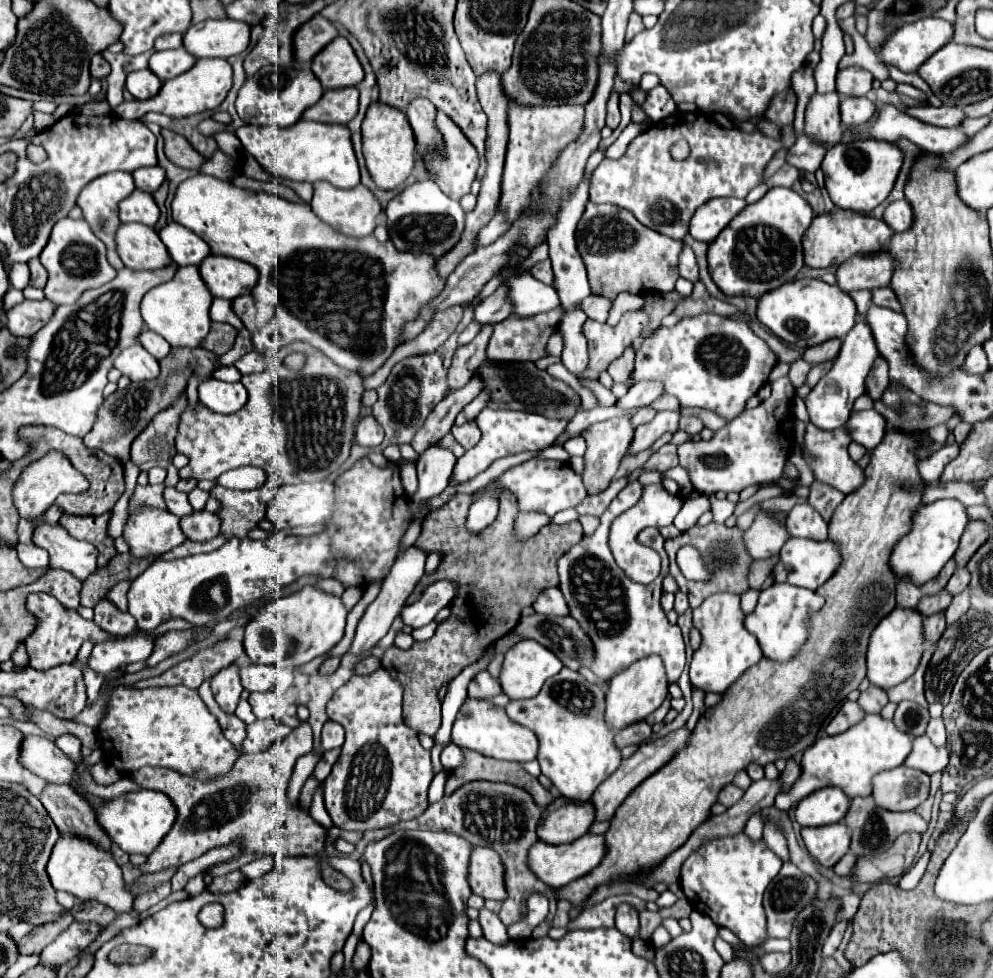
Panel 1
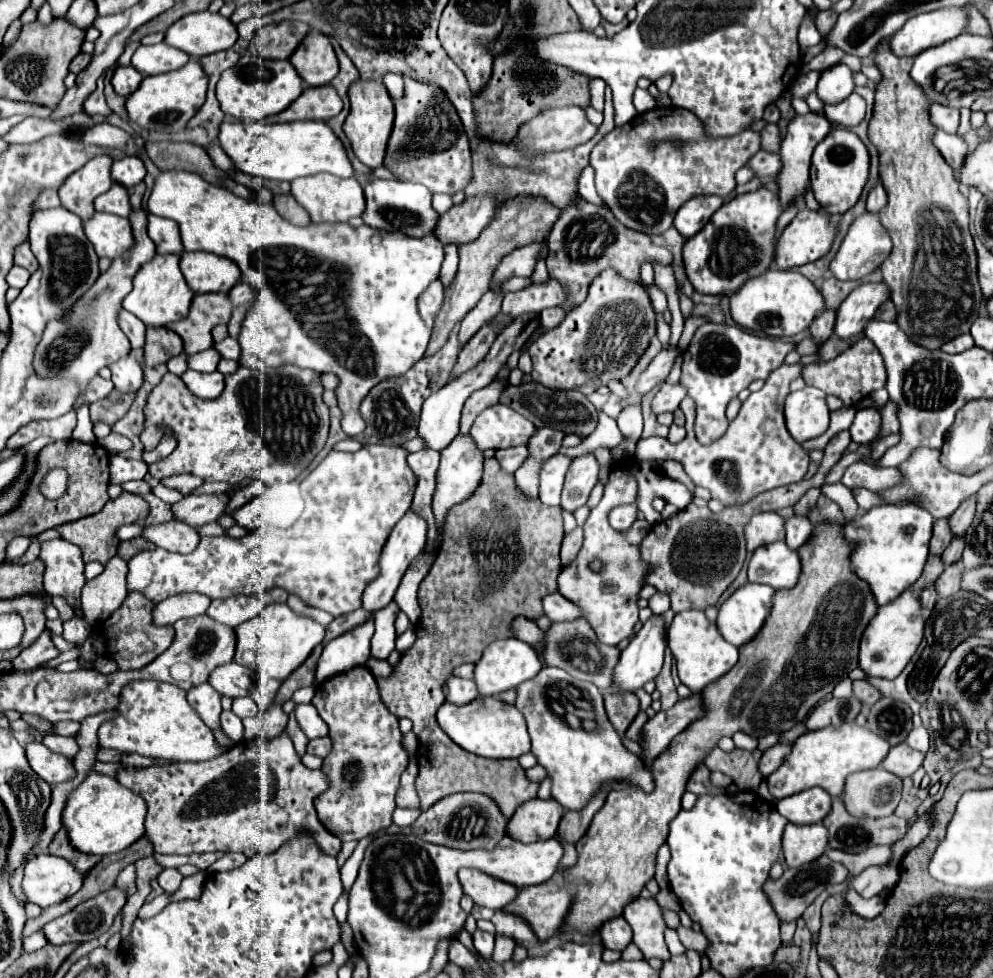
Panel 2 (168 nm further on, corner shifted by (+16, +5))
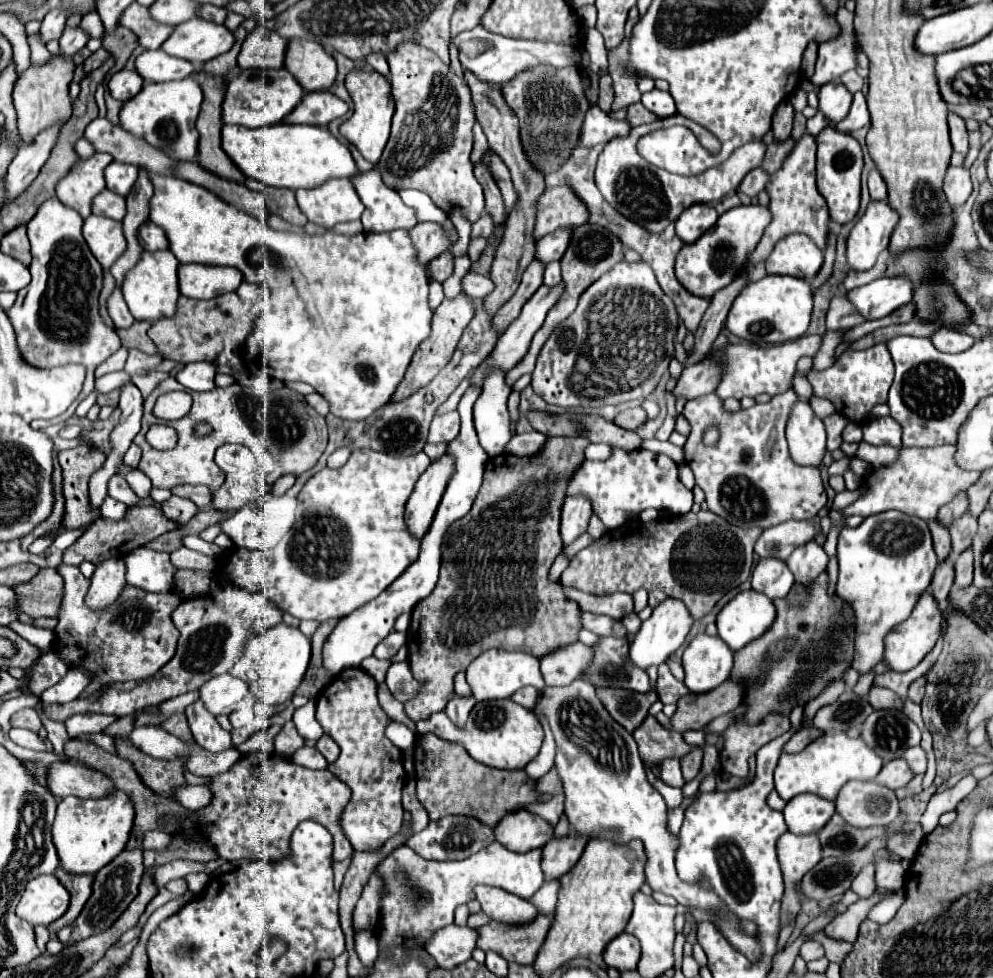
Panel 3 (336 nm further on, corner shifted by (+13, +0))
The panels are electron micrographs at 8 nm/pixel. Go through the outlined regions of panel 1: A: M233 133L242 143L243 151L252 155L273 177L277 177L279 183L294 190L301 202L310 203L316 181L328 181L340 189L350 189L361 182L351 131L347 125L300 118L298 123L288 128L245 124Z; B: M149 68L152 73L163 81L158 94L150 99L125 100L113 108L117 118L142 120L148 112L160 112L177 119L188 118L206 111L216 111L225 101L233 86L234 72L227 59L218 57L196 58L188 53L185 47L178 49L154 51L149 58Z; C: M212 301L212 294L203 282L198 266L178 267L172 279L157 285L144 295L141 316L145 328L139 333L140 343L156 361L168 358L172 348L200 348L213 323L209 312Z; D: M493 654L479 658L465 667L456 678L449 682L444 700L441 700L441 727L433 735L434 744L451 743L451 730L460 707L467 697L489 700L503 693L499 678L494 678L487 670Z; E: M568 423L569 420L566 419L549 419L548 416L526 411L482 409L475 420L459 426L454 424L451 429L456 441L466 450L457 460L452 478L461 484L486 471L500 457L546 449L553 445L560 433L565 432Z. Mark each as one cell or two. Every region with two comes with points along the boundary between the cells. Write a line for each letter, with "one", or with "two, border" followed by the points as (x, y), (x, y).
A: two, border (279, 180), (282, 177), (289, 180), (313, 183)
B: two, border (197, 58), (186, 71), (171, 76), (163, 82)
C: two, border (145, 328), (159, 334), (172, 347)
D: two, border (486, 668), (484, 667), (480, 670), (469, 681), (466, 687), (467, 696)
E: two, border (475, 420), (474, 422), (480, 431), (480, 437), (474, 446), (466, 450)

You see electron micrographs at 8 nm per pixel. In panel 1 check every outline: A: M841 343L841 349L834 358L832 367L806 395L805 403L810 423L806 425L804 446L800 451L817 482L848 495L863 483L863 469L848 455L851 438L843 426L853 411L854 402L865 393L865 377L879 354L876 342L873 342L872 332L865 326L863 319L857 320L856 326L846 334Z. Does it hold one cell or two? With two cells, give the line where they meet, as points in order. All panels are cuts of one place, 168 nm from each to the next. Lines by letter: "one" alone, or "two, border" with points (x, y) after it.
A: two, border (810, 422), (823, 429), (842, 428)

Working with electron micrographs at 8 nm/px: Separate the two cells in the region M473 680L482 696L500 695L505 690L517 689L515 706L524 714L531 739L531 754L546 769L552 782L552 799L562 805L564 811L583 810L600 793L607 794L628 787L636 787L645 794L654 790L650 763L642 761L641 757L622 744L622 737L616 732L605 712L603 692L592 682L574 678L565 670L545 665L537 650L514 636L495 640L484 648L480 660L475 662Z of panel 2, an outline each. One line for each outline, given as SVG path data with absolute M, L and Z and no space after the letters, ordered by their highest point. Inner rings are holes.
M513 636L509 639L495 640L484 648L480 660L475 662L473 680L479 695L500 695L505 690L517 689L522 682L535 678L543 665L537 650Z
M544 664L535 678L517 686L515 706L524 714L531 739L531 754L536 756L538 764L546 769L551 779L552 799L562 805L564 811L583 810L600 793L607 794L628 787L636 787L645 794L654 790L650 763L642 761L622 744L622 737L605 712L603 692L592 682L574 678L565 670Z

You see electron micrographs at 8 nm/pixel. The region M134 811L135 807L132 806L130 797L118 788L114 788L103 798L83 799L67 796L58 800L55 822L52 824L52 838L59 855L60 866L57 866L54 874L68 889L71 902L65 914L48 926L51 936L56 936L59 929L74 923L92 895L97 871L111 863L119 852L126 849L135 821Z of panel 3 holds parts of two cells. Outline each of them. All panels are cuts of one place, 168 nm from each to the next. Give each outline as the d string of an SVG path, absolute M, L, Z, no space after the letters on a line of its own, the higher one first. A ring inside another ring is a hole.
M114 788L103 798L67 798L58 800L52 824L53 844L59 855L60 867L68 874L97 874L126 849L135 821L135 807L125 792Z
M60 866L55 869L55 877L66 887L71 894L71 902L65 914L56 919L51 926L48 926L48 932L51 936L56 936L57 931L63 927L70 926L81 914L81 911L92 895L93 882L95 874L68 874Z

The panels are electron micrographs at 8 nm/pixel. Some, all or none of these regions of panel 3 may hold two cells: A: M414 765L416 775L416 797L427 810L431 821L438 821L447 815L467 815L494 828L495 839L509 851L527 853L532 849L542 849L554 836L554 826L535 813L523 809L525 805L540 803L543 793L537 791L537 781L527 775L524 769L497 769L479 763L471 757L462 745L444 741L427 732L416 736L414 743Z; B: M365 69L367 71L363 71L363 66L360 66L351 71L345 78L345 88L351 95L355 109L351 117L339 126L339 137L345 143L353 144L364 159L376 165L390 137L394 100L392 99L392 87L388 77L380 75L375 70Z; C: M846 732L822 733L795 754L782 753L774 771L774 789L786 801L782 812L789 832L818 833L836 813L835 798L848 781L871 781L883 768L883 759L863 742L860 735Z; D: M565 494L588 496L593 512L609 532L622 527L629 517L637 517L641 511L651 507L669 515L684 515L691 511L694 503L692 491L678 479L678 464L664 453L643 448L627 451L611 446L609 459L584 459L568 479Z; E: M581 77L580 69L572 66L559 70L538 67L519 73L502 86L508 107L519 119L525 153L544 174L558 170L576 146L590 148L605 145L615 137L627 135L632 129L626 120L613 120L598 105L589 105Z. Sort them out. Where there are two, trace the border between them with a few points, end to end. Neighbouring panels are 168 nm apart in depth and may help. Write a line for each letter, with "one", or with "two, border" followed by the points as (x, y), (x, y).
A: two, border (522, 809), (519, 808), (509, 812), (494, 828)
B: one
C: two, border (786, 802), (802, 792), (813, 792), (833, 802)
D: one
E: two, border (590, 106), (584, 113), (579, 127), (578, 145)

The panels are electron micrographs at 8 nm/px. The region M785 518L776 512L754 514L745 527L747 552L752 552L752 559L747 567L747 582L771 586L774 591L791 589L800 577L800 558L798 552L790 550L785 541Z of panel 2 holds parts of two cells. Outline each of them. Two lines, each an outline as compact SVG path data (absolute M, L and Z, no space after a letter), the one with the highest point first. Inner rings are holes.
M776 512L754 514L745 527L747 552L754 553L760 546L785 541L785 522Z
M786 541L760 546L760 548L752 553L751 558L747 565L747 582L771 586L774 591L791 589L798 583L798 578L800 577L800 558L797 551L788 548Z

